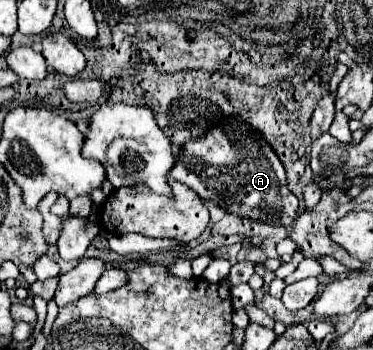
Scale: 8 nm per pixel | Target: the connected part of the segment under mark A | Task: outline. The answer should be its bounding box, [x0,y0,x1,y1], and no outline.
[172,117,300,225]

